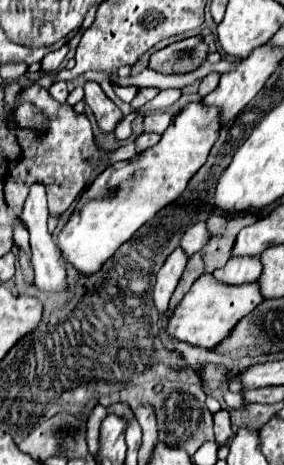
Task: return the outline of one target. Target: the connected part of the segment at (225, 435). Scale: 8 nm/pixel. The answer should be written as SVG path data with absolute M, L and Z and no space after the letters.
M220 409L218 413L214 413L214 435L216 435L216 443L220 445L230 443L232 429L230 429L230 413L226 409Z

